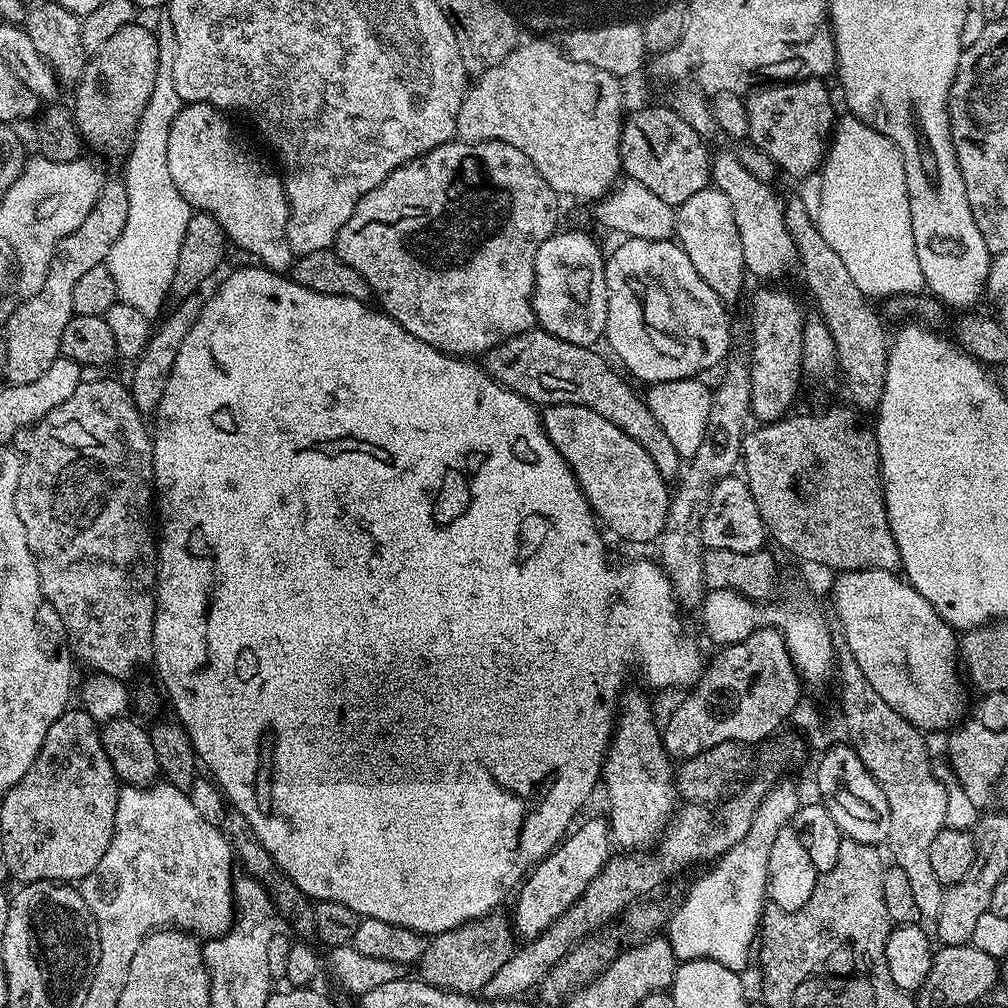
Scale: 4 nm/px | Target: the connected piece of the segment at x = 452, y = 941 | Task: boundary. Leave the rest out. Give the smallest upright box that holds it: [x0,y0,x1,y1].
[418,914,514,993]

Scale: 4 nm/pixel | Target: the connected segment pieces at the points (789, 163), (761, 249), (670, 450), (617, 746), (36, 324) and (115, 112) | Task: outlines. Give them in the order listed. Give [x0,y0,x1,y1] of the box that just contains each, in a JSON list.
[[746,78,834,176],[711,152,797,276],[486,330,682,481],[602,699,678,850],[3,183,128,384],[70,22,160,149]]

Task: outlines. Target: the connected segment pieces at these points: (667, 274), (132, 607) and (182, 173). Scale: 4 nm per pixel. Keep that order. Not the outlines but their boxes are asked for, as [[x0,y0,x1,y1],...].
[[604,238,729,386],[14,379,158,678],[166,104,294,274]]

